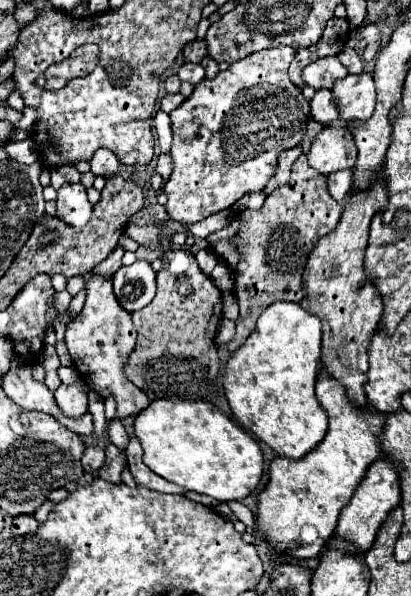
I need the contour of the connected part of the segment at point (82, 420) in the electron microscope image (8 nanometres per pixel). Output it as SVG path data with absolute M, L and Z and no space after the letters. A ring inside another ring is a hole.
M86 412L86 414L84 414L84 416L80 416L78 420L74 420L74 426L72 426L72 430L74 430L76 434L92 434L92 432L94 432L92 414L90 414L90 412Z

